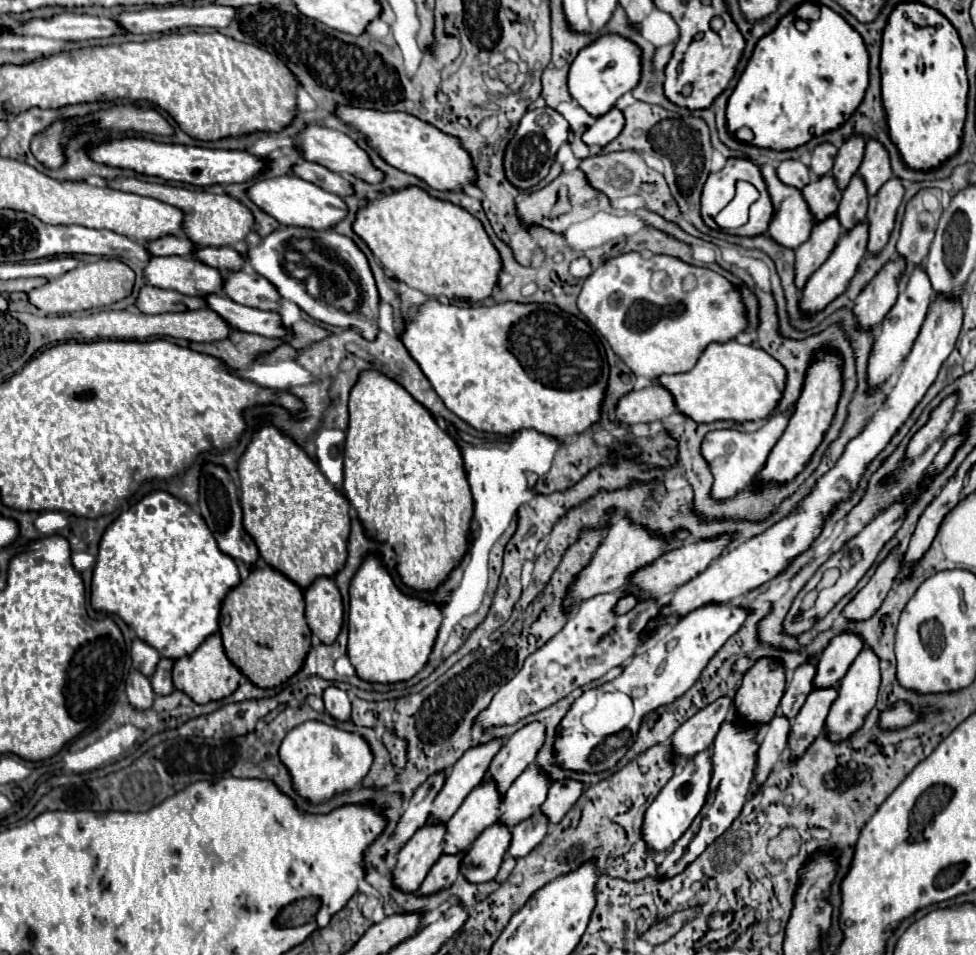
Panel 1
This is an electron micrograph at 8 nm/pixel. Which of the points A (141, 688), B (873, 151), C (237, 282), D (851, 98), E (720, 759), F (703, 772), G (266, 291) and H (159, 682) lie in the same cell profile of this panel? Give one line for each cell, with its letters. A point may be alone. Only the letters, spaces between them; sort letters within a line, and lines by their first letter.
A
B
C G
D
E
F
H

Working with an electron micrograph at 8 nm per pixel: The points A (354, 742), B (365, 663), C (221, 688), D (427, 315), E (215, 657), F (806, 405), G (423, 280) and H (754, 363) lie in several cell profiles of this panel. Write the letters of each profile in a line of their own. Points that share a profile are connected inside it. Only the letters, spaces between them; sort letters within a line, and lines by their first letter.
A
B
C E
D
F
G
H

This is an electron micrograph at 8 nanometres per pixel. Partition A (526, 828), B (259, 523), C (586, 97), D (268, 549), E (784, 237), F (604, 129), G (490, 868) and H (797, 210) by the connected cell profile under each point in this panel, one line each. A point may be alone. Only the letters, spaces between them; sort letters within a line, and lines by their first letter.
A
B D
C
E H
F
G

